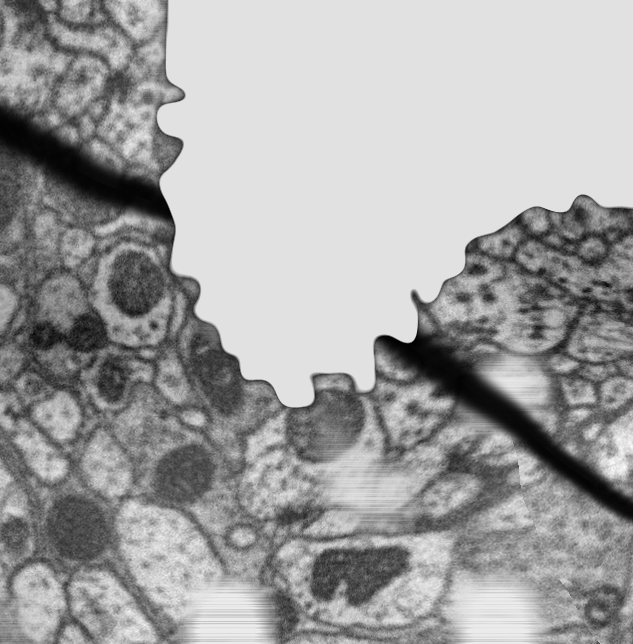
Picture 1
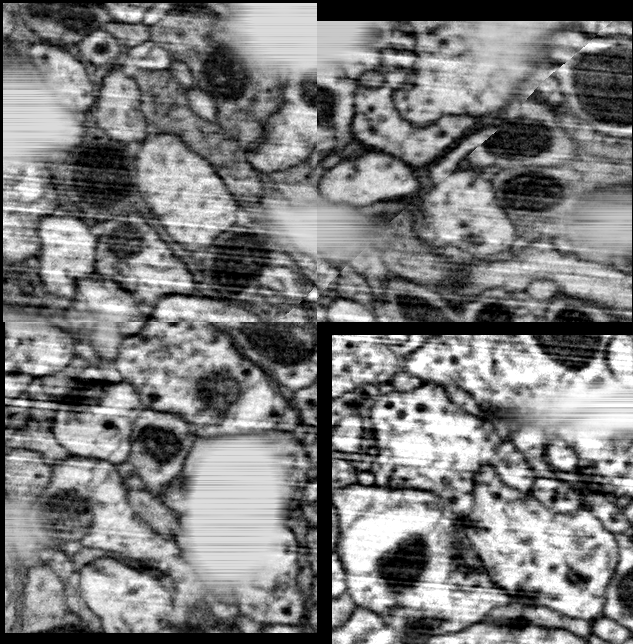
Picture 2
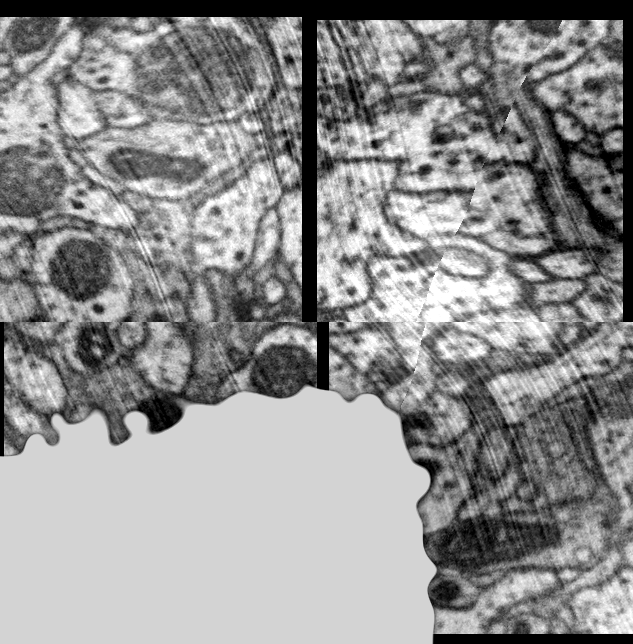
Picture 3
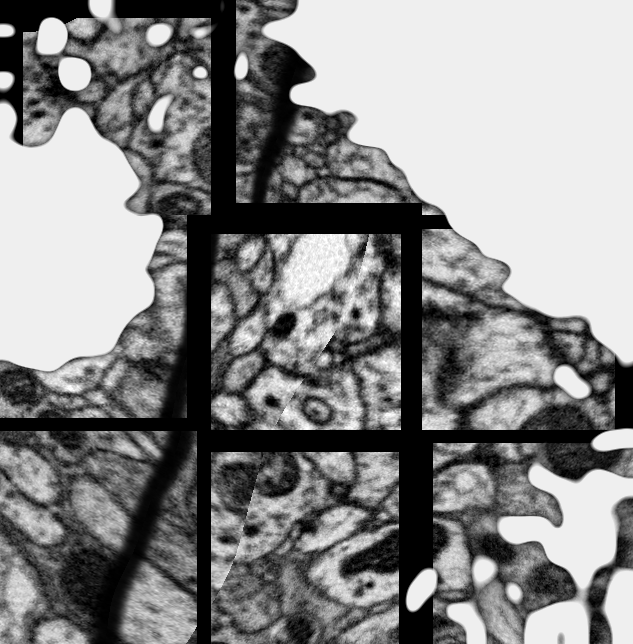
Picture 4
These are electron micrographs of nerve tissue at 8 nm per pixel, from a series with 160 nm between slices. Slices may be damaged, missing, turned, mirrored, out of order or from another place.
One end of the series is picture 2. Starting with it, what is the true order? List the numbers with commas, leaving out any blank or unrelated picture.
2, 4, 1, 3

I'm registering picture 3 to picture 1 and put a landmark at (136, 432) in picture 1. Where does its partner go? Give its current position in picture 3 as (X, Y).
(115, 389)

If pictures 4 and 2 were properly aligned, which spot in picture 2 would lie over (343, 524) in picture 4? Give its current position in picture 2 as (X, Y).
(372, 187)

